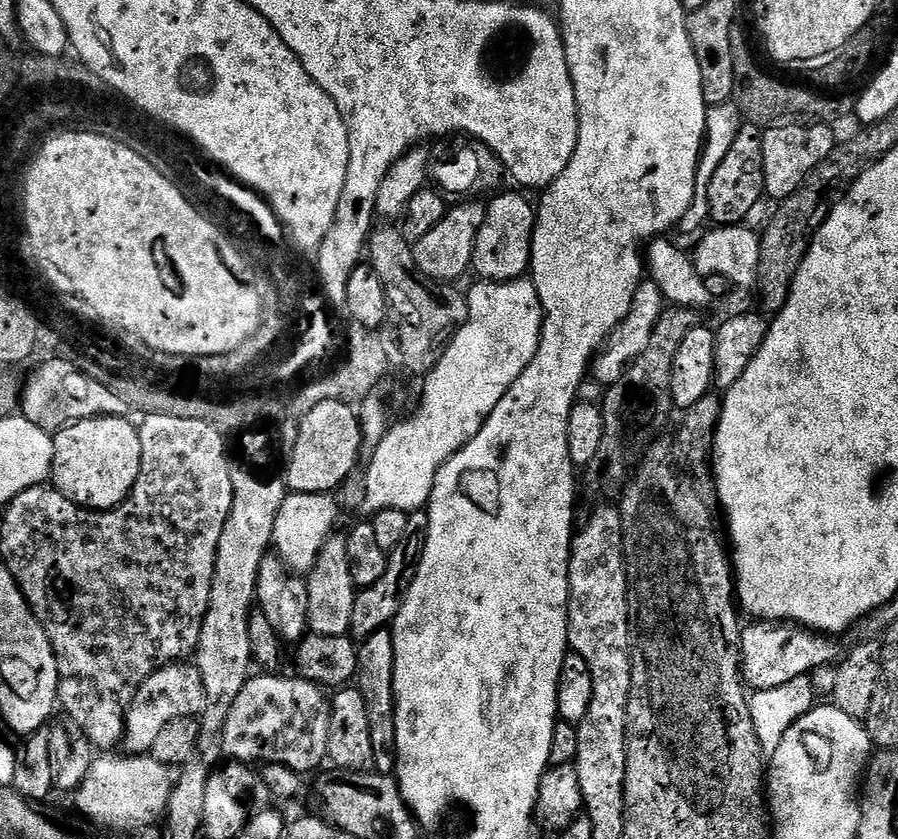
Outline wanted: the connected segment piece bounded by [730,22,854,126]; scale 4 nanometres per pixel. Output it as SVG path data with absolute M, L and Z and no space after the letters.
M738 22L730 30L730 46L734 50L734 101L747 123L775 126L781 122L833 122L839 116L853 115L853 97L840 96L837 100L831 100L828 96L811 92L816 91L811 87L808 89L800 84L787 84L786 81L763 72L759 62L752 57L752 48L748 45L743 23Z

